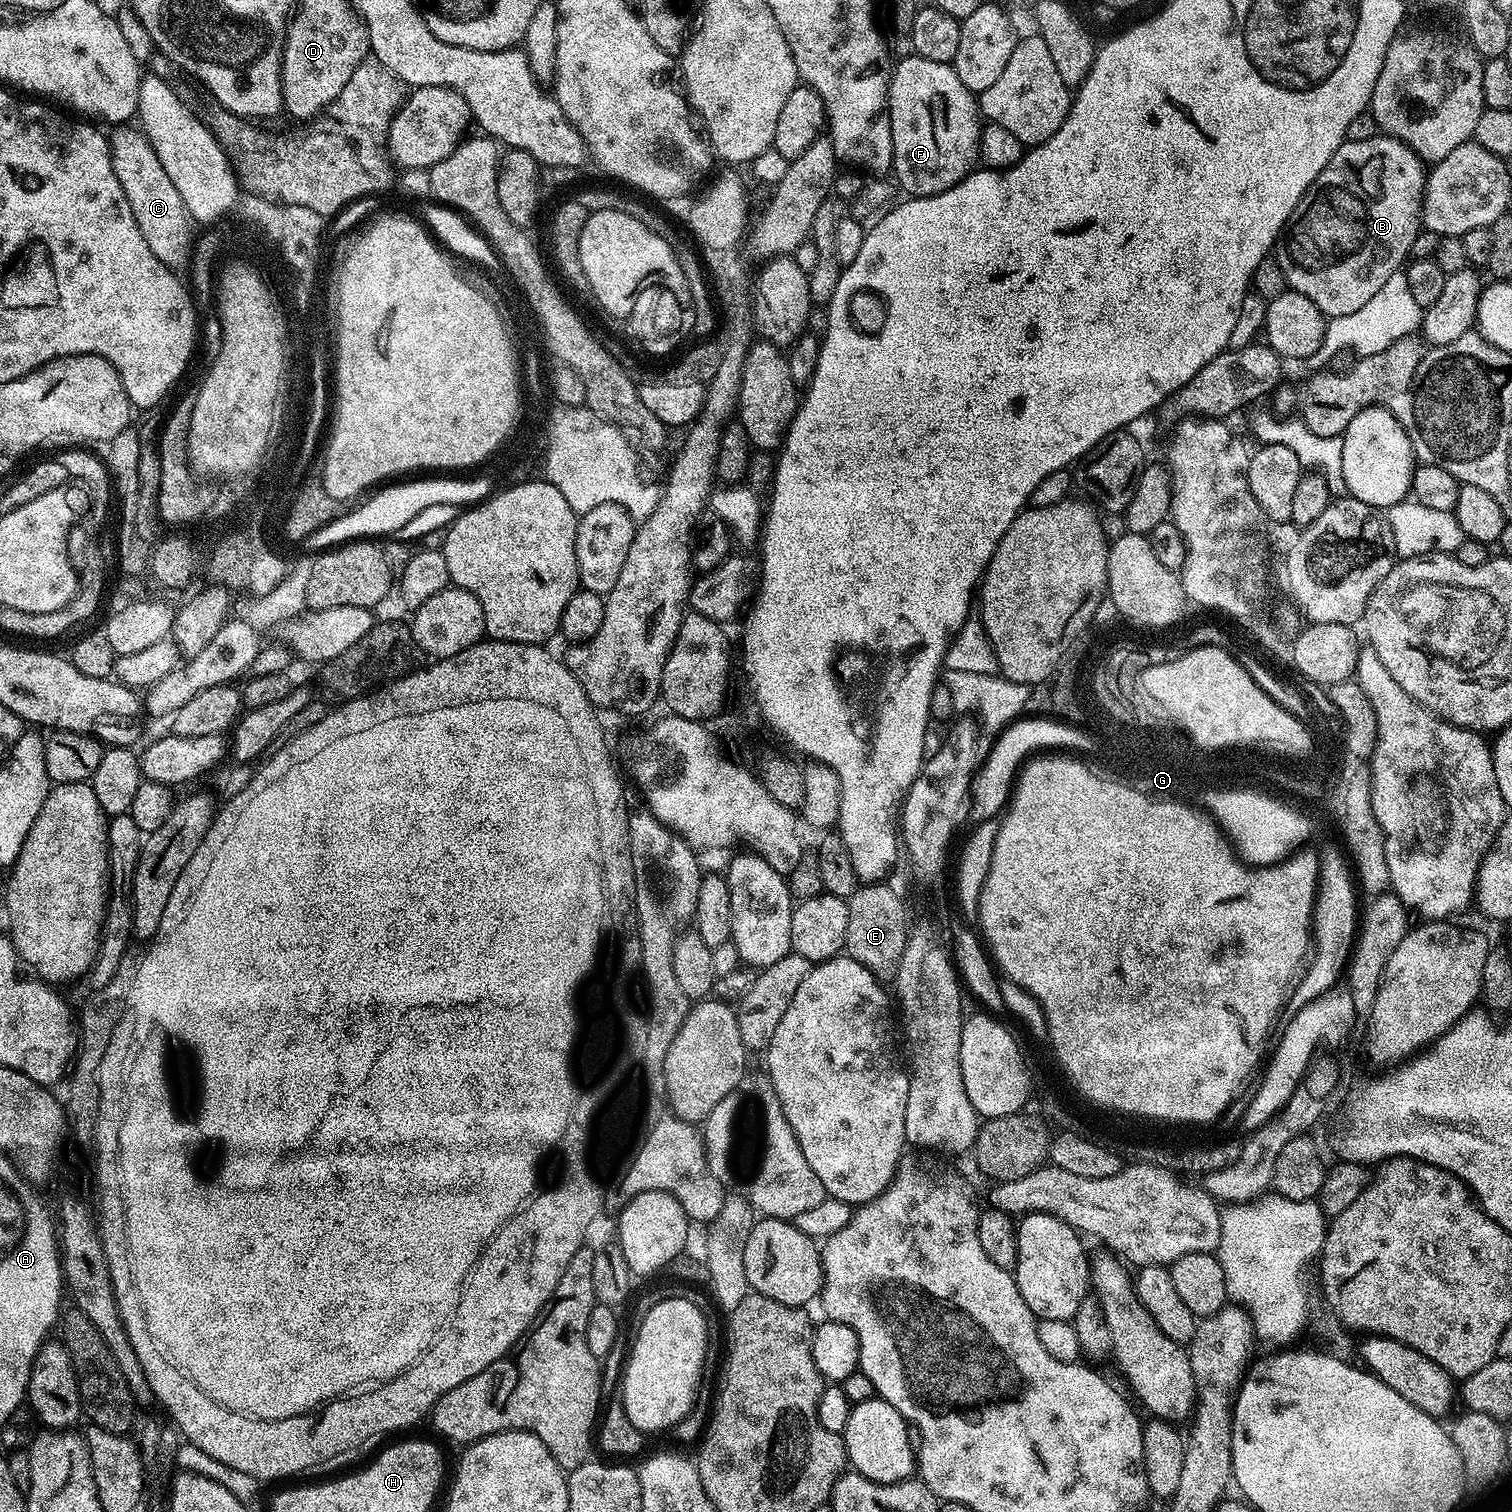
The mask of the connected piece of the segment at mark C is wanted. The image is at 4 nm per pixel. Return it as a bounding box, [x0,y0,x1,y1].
[111,126,194,269]

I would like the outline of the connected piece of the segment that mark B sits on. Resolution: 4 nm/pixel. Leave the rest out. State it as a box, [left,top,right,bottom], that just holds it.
[1274,134,1425,318]

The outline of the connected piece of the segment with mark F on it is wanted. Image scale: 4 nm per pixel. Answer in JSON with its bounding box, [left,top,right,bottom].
[888,54,982,197]

